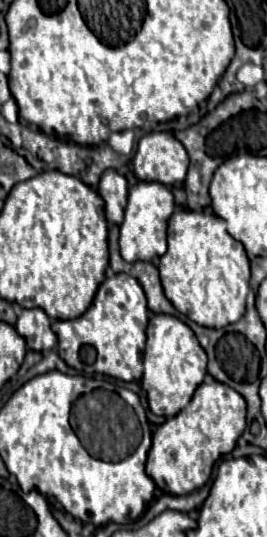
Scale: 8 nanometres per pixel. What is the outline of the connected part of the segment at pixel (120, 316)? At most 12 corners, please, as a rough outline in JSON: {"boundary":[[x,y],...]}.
{"boundary":[[117,273],[81,317],[57,319],[59,357],[81,373],[143,375],[149,309]]}

